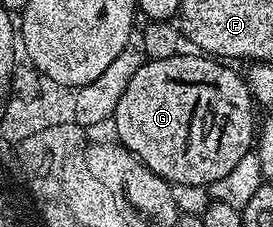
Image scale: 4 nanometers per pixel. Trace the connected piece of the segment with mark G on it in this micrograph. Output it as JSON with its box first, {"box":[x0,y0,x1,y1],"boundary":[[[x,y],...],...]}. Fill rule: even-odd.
{"box":[113,54,257,188],"boundary":[[[178,54],[171,58],[164,58],[161,61],[148,59],[143,63],[141,68],[133,75],[129,81],[129,86],[125,89],[125,94],[117,103],[116,112],[113,117],[113,125],[115,124],[115,132],[118,143],[128,148],[130,152],[136,156],[139,161],[147,167],[153,174],[157,174],[162,180],[167,181],[172,186],[184,184],[187,188],[199,188],[217,182],[217,178],[225,178],[225,174],[229,174],[229,170],[233,170],[233,166],[237,166],[237,162],[241,162],[241,158],[245,158],[247,152],[252,151],[253,145],[257,140],[257,120],[255,124],[256,105],[253,103],[251,90],[247,86],[246,79],[242,75],[239,76],[234,72],[234,67],[228,66],[226,63],[220,62],[218,59],[212,58],[206,54],[194,54],[195,56],[185,56]]]}

